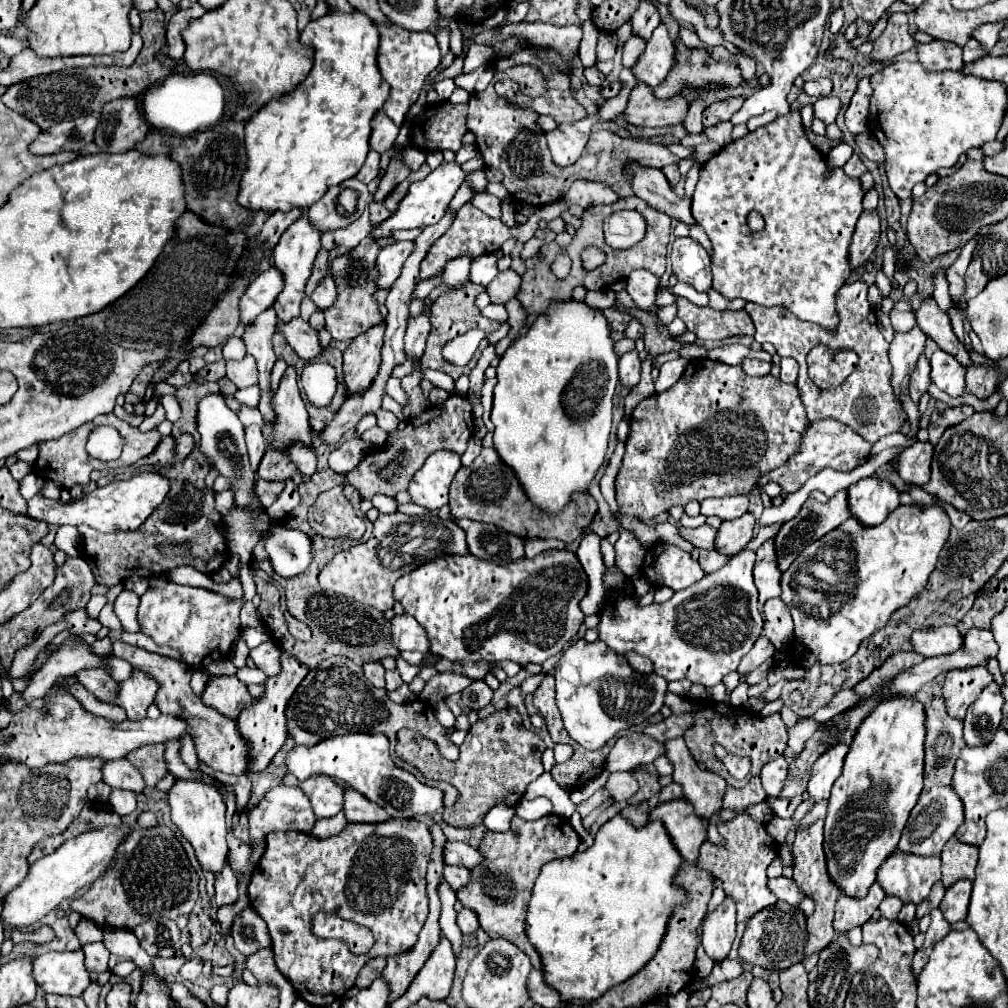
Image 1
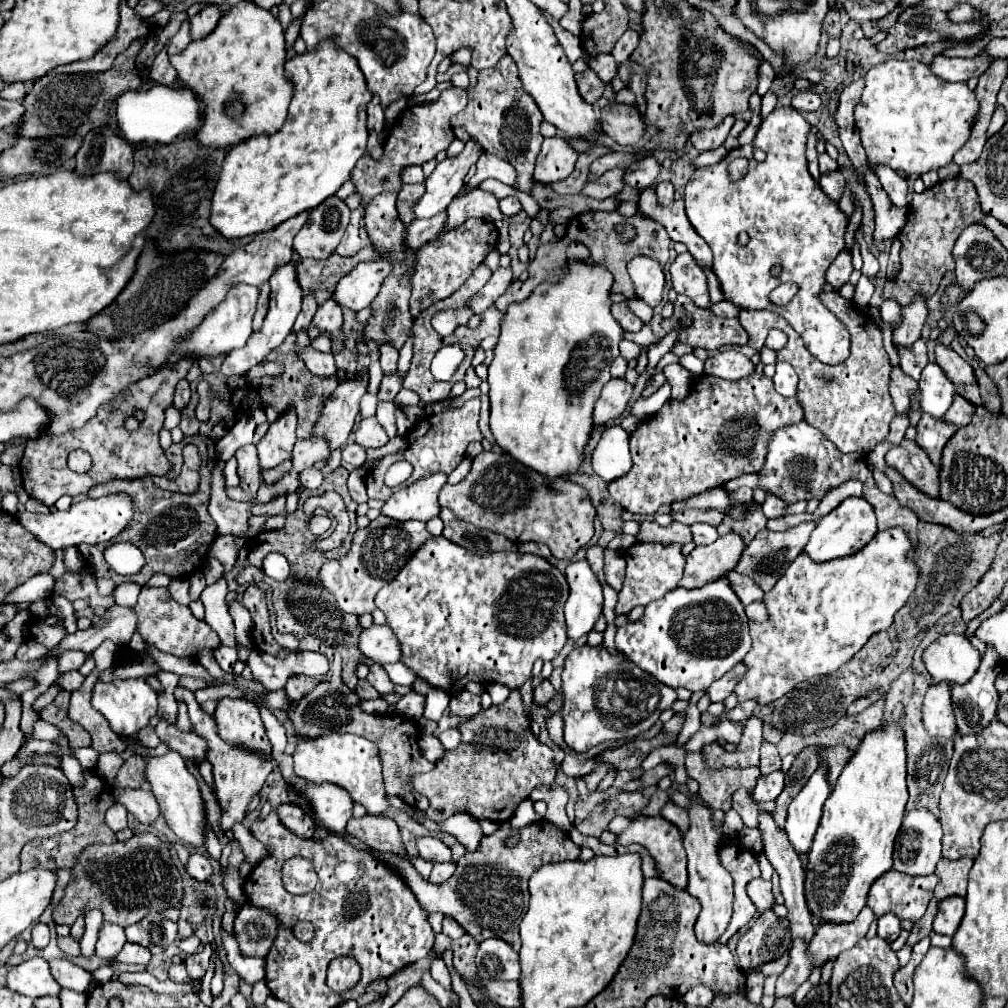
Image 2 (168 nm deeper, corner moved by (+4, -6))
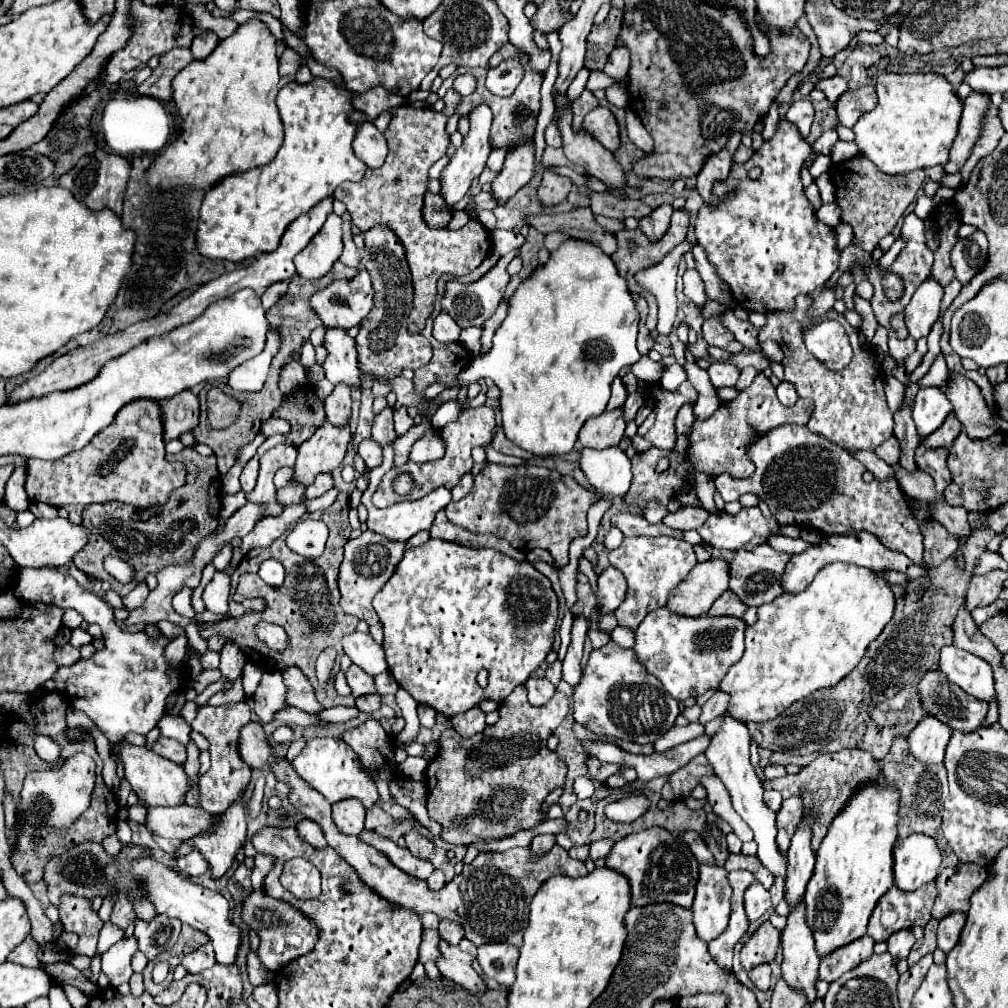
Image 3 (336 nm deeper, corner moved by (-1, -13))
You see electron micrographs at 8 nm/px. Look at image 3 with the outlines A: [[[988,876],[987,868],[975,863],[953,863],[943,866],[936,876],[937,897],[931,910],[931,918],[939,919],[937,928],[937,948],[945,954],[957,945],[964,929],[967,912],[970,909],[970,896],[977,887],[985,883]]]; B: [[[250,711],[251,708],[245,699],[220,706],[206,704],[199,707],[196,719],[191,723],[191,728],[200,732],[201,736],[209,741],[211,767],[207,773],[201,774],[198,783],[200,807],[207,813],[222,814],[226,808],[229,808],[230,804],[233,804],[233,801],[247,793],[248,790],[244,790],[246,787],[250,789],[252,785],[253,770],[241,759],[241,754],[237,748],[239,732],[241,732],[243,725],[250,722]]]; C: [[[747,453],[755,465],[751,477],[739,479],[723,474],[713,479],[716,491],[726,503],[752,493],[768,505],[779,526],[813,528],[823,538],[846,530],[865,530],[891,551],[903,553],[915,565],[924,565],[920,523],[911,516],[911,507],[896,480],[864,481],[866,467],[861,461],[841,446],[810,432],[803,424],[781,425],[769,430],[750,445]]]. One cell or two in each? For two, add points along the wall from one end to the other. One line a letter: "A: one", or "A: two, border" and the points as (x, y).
A: two, border (966, 914), (961, 911), (954, 911), (939, 920)
B: one
C: one

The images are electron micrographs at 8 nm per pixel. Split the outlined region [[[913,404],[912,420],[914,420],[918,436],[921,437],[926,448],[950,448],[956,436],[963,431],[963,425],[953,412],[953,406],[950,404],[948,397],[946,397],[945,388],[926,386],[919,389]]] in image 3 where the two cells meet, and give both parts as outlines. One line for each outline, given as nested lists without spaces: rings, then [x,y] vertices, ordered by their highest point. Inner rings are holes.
[[[926,386],[919,389],[913,404],[912,420],[922,441],[939,429],[948,414],[953,413],[953,406],[946,397],[945,388]]]
[[[953,412],[948,414],[948,417],[946,417],[939,429],[925,437],[922,442],[926,445],[926,448],[950,448],[961,431],[963,431],[962,422],[959,422],[958,417]]]

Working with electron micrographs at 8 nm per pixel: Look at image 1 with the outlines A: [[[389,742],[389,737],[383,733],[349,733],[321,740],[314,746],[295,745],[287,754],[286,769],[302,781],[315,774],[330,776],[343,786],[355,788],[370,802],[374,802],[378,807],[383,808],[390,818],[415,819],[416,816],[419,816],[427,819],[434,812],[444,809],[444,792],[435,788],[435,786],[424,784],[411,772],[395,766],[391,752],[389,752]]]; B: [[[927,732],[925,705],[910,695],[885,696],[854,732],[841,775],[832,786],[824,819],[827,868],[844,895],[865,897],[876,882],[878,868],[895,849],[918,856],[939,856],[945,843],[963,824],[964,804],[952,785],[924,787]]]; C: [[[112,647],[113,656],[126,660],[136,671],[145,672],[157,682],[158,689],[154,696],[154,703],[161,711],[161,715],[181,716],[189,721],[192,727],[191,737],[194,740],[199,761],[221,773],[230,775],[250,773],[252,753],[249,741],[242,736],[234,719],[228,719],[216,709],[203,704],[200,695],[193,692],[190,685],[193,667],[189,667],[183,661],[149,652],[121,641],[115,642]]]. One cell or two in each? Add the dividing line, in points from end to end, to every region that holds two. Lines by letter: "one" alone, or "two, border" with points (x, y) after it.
A: one
B: two, border (925, 789), (919, 795), (906, 824), (901, 830), (897, 843), (898, 848)
C: one

